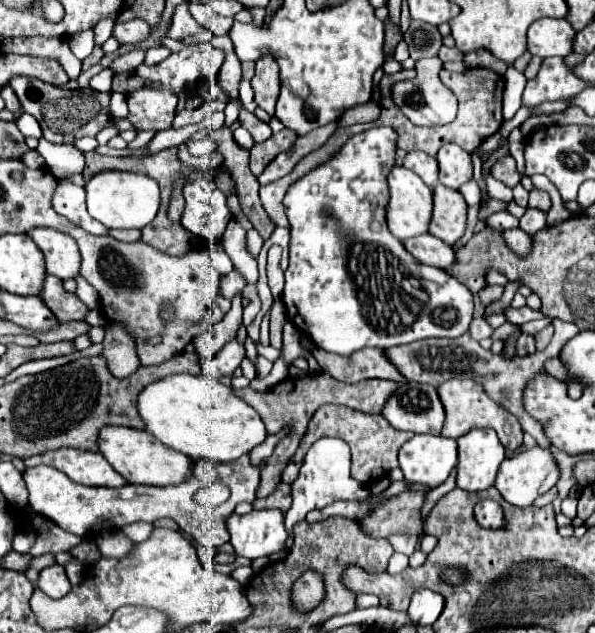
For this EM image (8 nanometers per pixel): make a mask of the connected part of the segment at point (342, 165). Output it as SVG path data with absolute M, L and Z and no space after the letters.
M373 127L369 131L353 135L339 151L333 153L331 159L327 159L323 165L317 165L307 175L303 175L295 183L291 183L291 187L287 189L287 195L283 199L285 213L287 213L287 219L291 225L291 241L289 241L289 267L285 271L285 289L283 289L281 301L287 309L287 321L291 321L301 333L307 333L309 339L313 341L313 345L317 345L323 351L337 353L337 355L351 355L365 347L389 349L395 345L405 345L405 343L413 343L413 341L421 341L421 339L429 339L429 337L461 337L469 329L469 323L473 319L473 293L463 283L459 283L455 277L449 277L447 285L437 285L433 281L423 279L421 271L419 271L421 263L413 259L413 255L403 247L403 243L399 239L395 239L395 235L391 235L391 231L387 227L387 205L389 205L387 175L395 167L397 139L399 139L399 135L391 127Z

